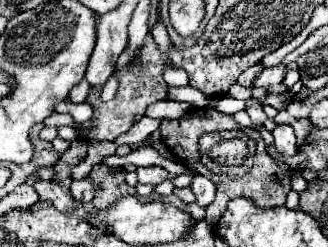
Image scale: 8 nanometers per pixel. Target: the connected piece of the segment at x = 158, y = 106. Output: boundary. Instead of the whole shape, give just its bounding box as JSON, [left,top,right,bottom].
[147,100,191,118]

